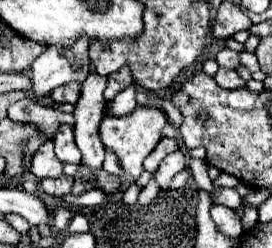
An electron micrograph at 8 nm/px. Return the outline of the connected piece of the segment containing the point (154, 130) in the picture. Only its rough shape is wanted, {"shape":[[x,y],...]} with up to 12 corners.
{"shape":[[138,105],[104,117],[98,135],[138,179],[142,161],[168,123],[160,109]]}

